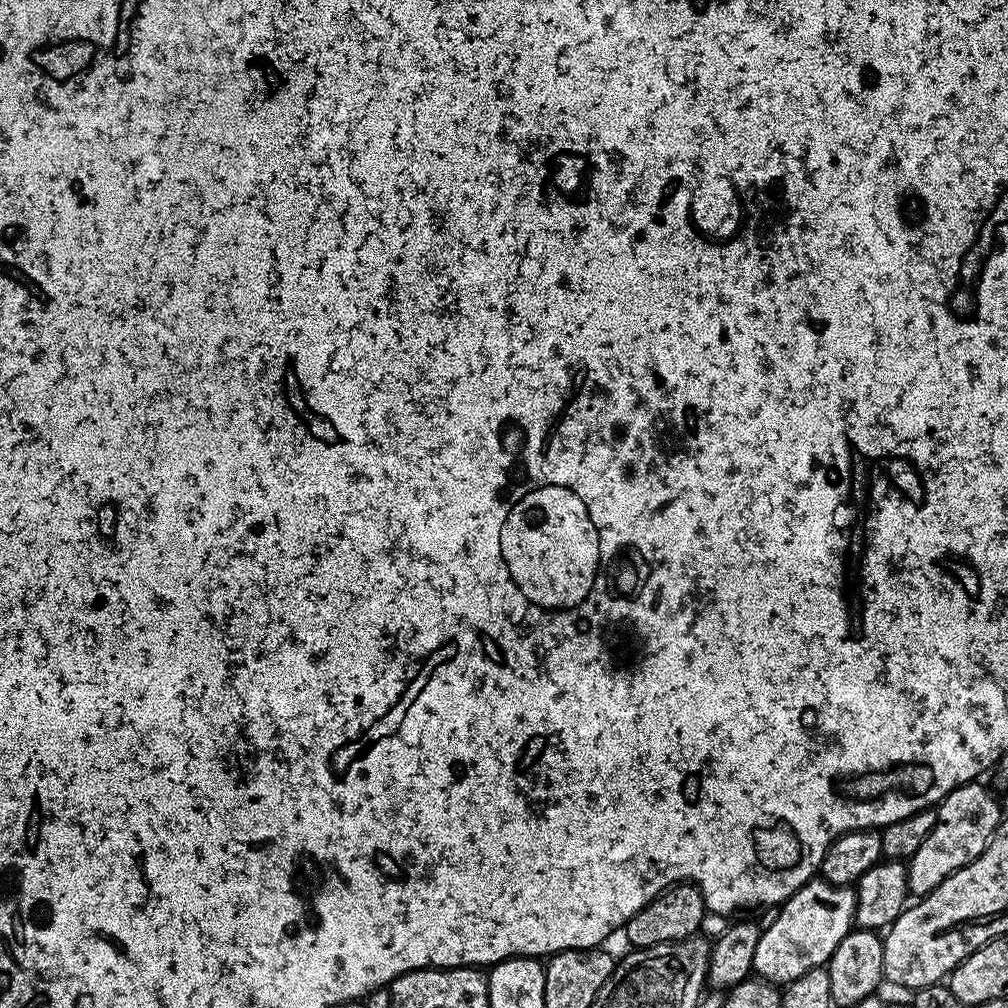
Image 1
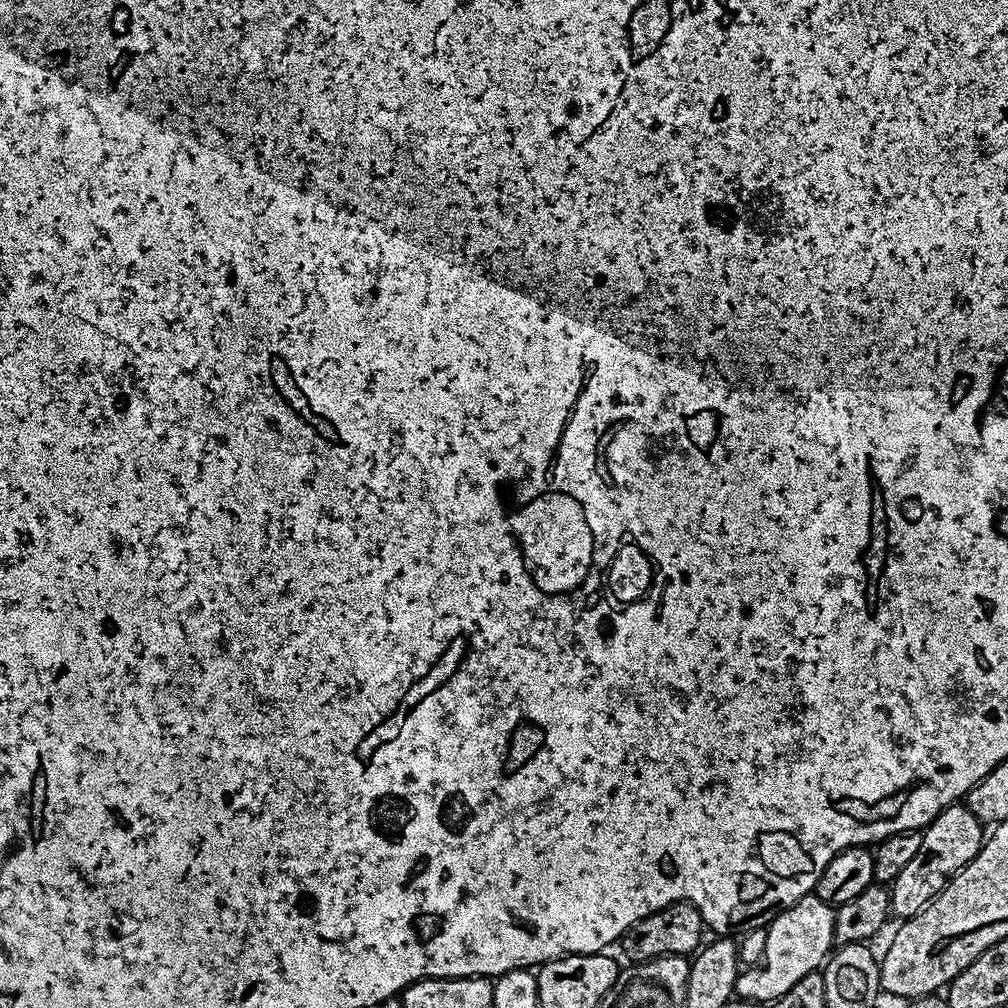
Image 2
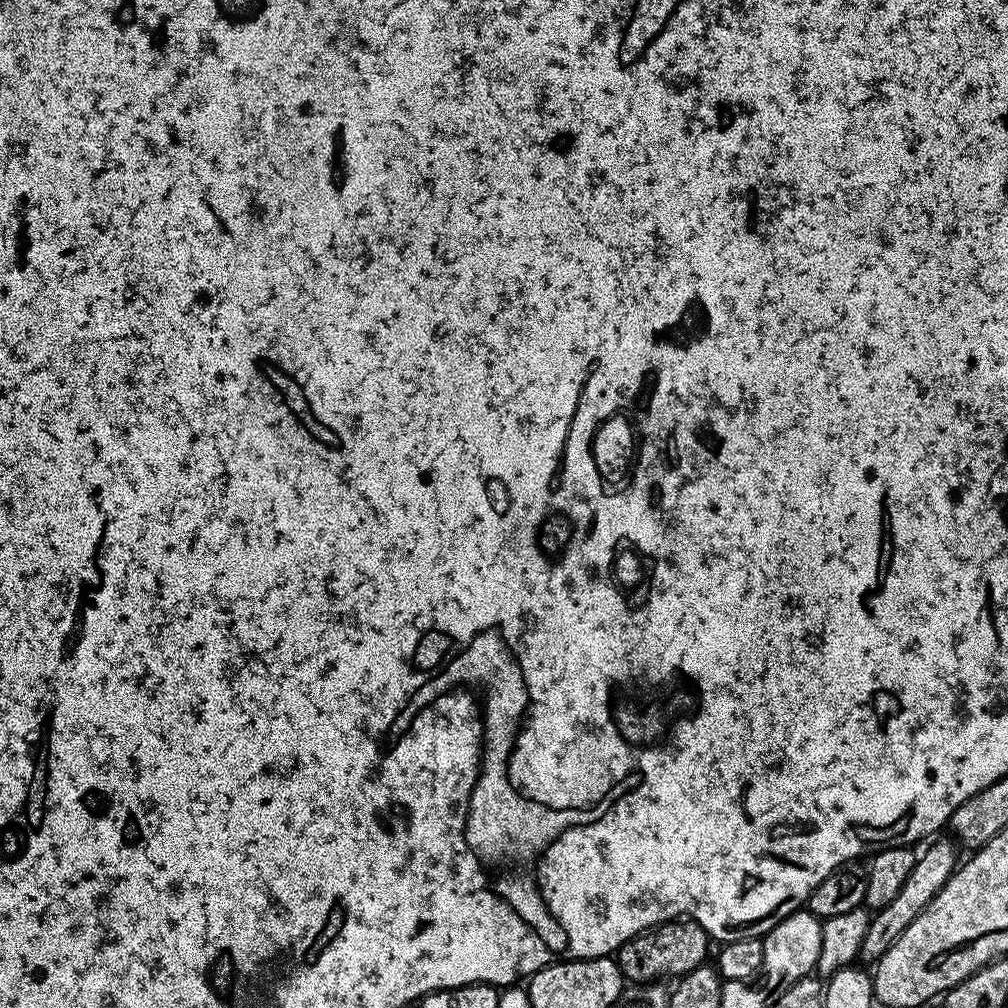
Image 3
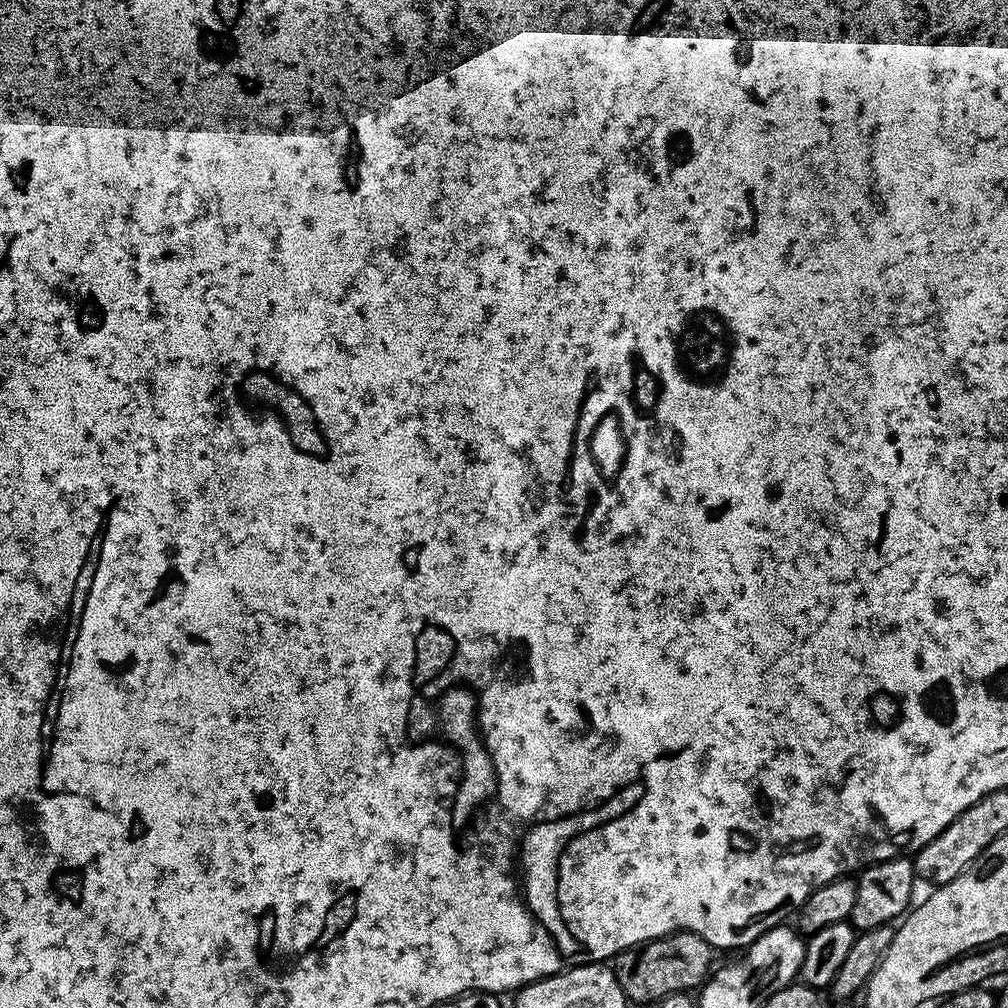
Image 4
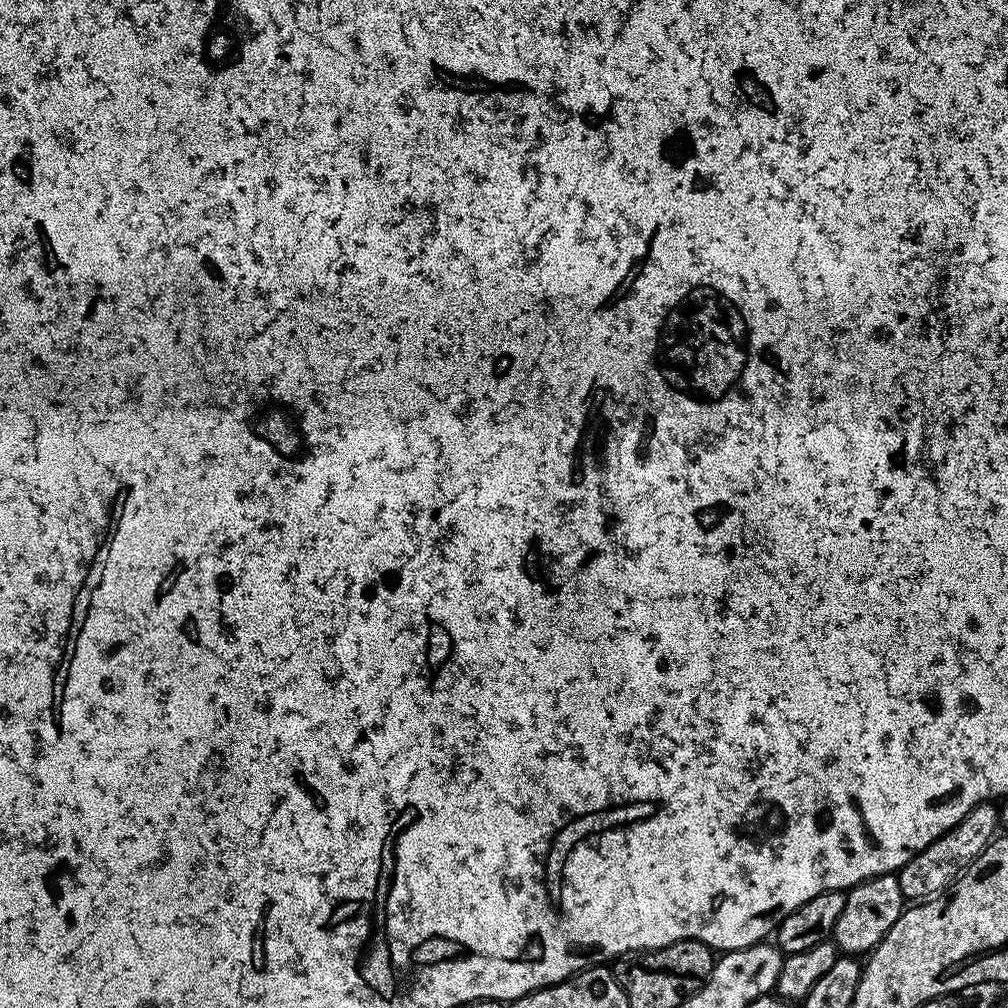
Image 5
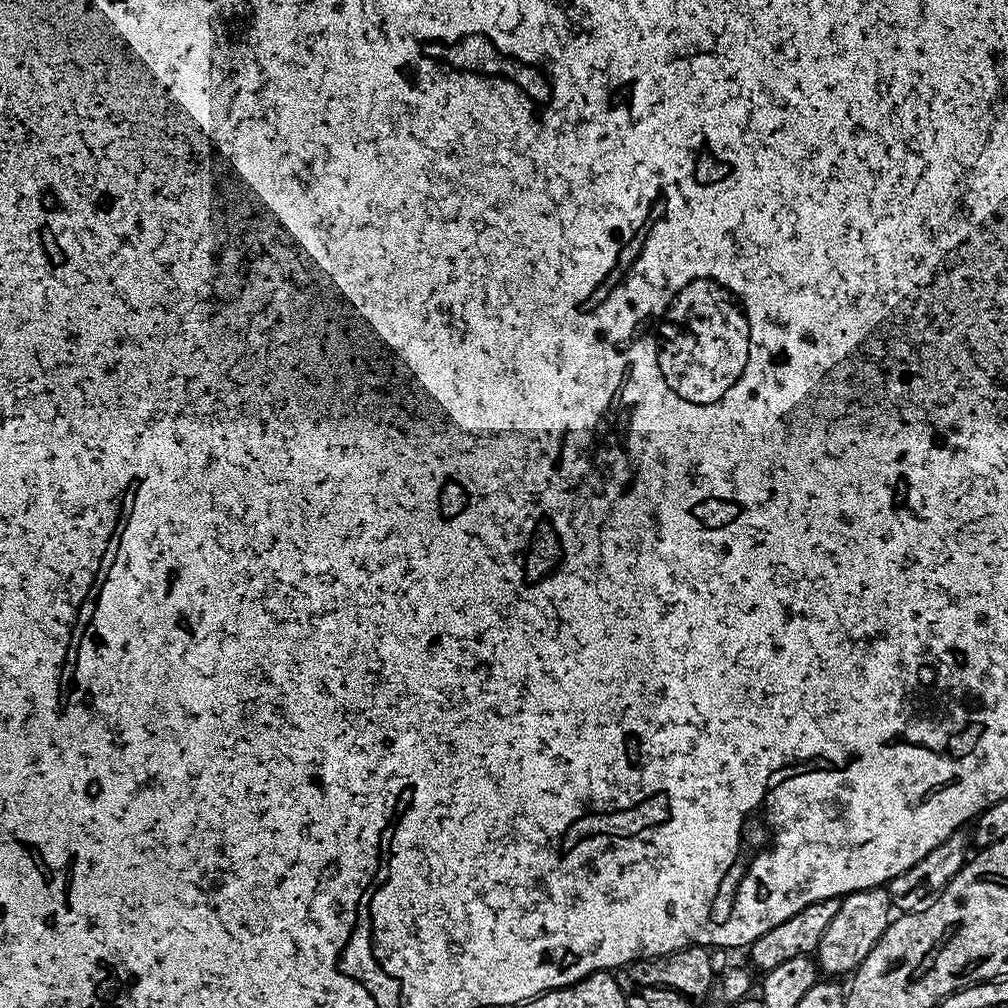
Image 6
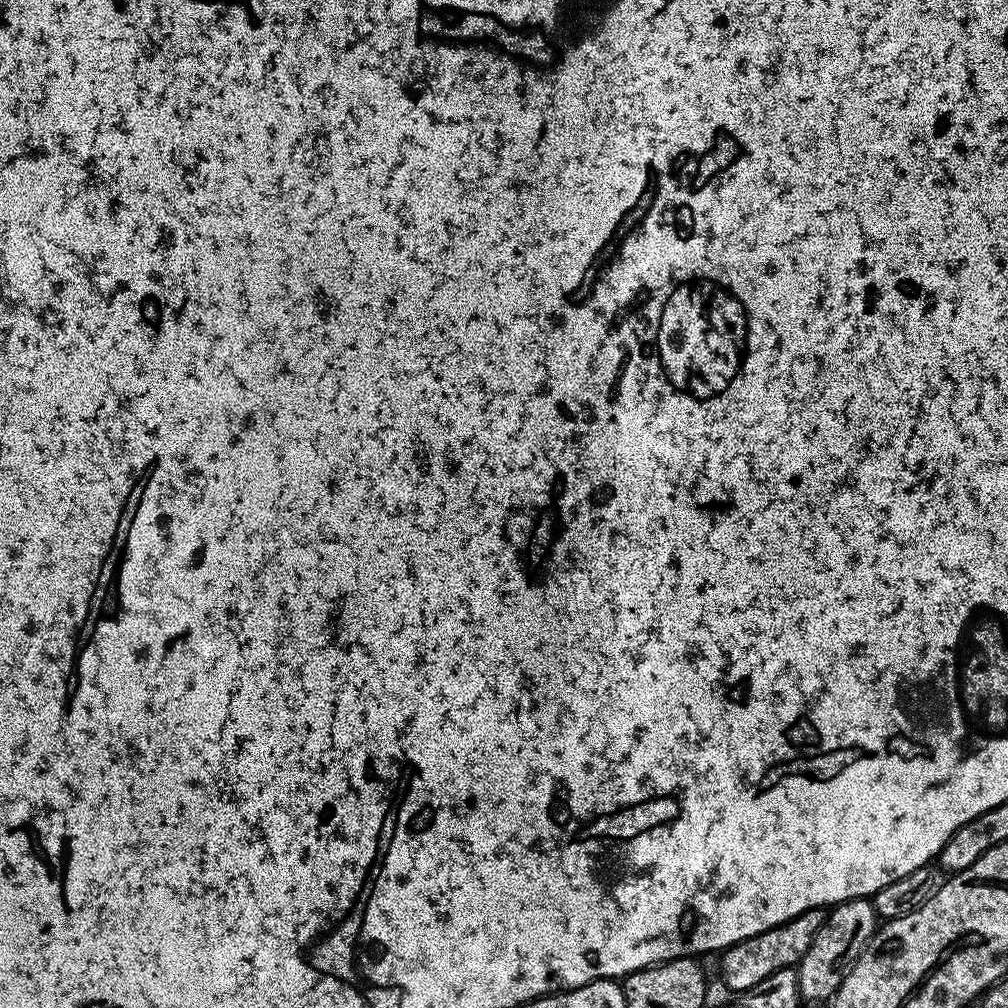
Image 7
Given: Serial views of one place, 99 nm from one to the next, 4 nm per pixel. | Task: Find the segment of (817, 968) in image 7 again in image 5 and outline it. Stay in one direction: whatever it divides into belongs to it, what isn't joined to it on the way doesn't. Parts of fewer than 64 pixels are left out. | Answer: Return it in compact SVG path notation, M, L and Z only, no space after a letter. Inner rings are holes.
M889 874L863 880L861 884L847 889L846 906L842 906L842 915L834 926L831 939L841 953L871 953L872 949L880 945L882 938L890 930L890 926L894 926L894 922L898 922L905 907L906 901L902 894L899 875Z

